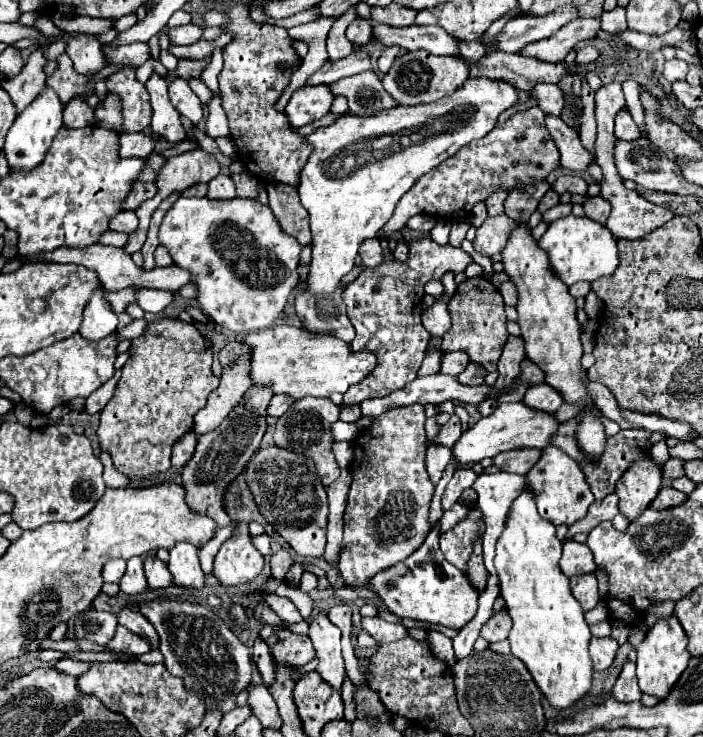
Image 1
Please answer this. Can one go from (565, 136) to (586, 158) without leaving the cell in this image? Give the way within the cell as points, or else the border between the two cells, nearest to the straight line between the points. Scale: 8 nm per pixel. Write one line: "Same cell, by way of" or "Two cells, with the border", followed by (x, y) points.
Same cell, by way of (570, 153)

